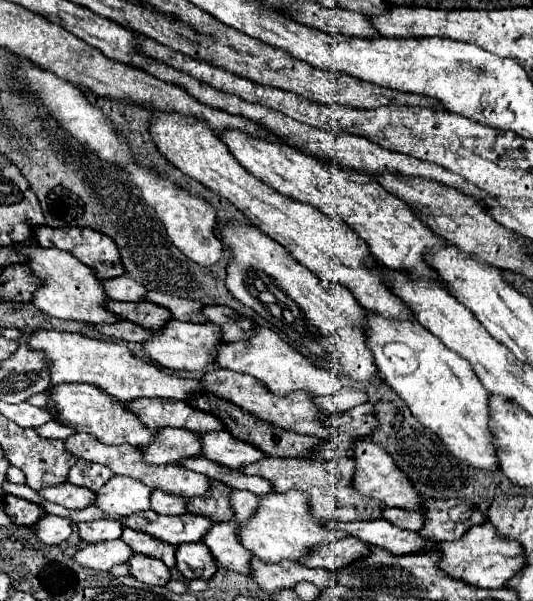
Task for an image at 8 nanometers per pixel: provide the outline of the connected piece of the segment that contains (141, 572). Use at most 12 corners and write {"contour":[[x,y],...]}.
{"contour":[[135,555],[131,575],[147,585],[167,585],[169,567],[155,557]]}

